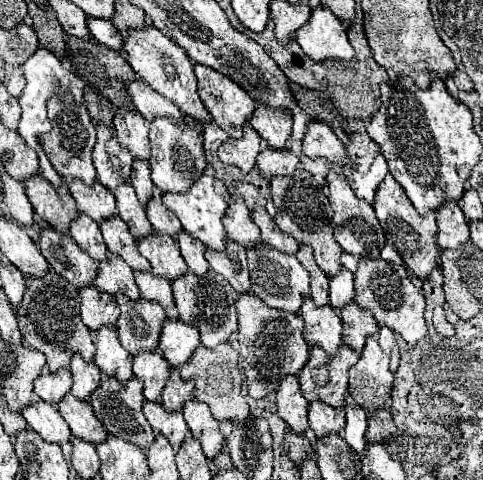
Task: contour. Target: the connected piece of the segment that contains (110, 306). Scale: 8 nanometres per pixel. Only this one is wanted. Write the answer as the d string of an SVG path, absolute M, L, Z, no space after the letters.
M83 285L79 289L79 295L81 295L81 321L91 331L97 331L101 325L115 327L119 307L113 295L101 293L95 285Z

